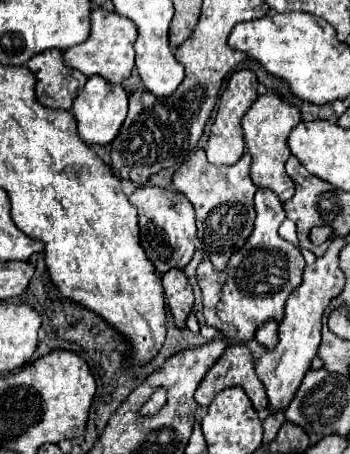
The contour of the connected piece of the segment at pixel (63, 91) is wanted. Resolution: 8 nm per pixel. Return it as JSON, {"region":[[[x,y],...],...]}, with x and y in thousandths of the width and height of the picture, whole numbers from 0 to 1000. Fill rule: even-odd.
{"region":[[[129,110],[77,137],[77,150],[100,163],[100,211],[123,233],[197,242],[214,207],[197,203],[197,154],[169,110]]]}

